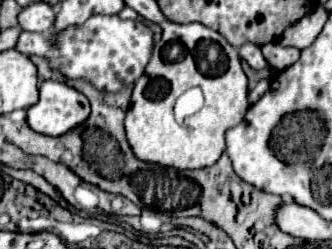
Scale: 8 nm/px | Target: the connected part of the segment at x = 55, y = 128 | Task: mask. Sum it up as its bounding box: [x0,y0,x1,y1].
[27,80,89,136]

